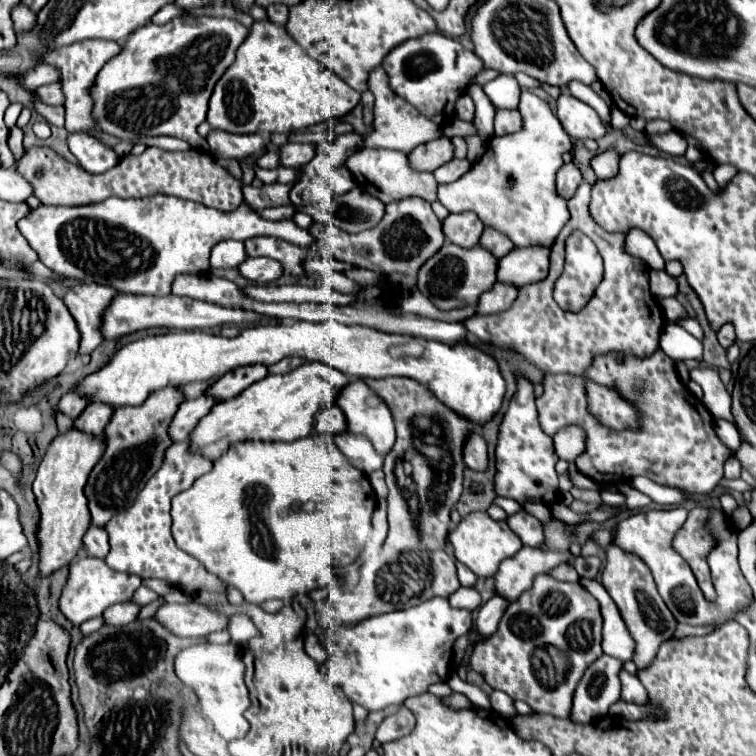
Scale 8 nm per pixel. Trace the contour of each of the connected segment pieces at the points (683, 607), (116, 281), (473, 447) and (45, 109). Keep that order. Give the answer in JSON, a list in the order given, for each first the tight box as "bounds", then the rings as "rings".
[{"bounds":[615,508,753,624],"rings":[[[671,508],[671,510],[649,510],[649,512],[639,512],[635,516],[629,516],[627,520],[619,522],[617,532],[615,532],[615,544],[631,554],[637,554],[645,560],[645,564],[651,568],[657,590],[675,616],[677,622],[685,624],[713,624],[713,622],[729,622],[731,614],[749,607],[753,602],[753,594],[747,580],[741,576],[739,564],[737,564],[737,530],[729,522],[723,510],[711,510],[711,520],[709,526],[713,528],[713,534],[719,538],[717,546],[709,552],[709,566],[711,566],[711,576],[717,588],[717,600],[707,602],[701,588],[697,586],[697,580],[689,568],[687,562],[683,562],[683,556],[673,550],[673,536],[675,532],[683,526],[685,522],[685,508]]]},{"bounds":[17,194,313,296],"rings":[[[161,194],[141,200],[109,198],[101,204],[89,204],[89,206],[39,206],[31,210],[25,218],[21,218],[17,222],[17,228],[25,236],[29,246],[37,252],[39,260],[51,272],[81,282],[107,284],[123,294],[151,294],[151,296],[169,296],[171,282],[175,280],[177,274],[205,274],[209,270],[211,248],[229,238],[247,240],[253,236],[275,236],[297,246],[313,244],[311,234],[299,228],[291,218],[279,222],[263,220],[245,201],[233,212],[221,212],[197,202],[189,202],[189,200],[185,202],[181,198],[161,196]]]},{"bounds":[463,434,489,472],"rings":[[[471,434],[467,438],[465,450],[463,450],[463,460],[471,470],[483,472],[487,470],[487,462],[489,462],[489,454],[487,454],[487,442],[483,440],[483,436],[479,434]]]},{"bounds":[31,92,65,126],"rings":[[[31,92],[31,102],[33,102],[35,110],[41,112],[41,114],[47,118],[49,124],[53,124],[53,126],[63,126],[63,122],[65,122],[65,118],[63,118],[63,108],[53,108],[53,106],[41,104],[41,102],[37,100],[37,96],[35,96],[35,92]]]}]

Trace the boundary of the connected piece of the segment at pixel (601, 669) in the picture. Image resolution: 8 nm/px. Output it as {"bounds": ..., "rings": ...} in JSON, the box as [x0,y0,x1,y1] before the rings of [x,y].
{"bounds":[569,654,623,724],"rings":[[[603,654],[597,658],[581,678],[569,720],[575,724],[591,724],[607,716],[609,706],[621,698],[619,672],[623,662]]]}

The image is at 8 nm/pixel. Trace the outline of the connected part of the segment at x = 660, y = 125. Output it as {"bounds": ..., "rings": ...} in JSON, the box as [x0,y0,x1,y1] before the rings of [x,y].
{"bounds":[645,120,673,134],"rings":[[[653,120],[647,122],[645,132],[647,134],[664,134],[665,132],[669,132],[671,128],[673,129],[671,124],[665,120]]]}

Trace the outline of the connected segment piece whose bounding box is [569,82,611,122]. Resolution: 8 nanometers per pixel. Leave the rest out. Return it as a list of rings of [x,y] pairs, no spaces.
[[[573,82],[573,84],[569,84],[569,94],[571,96],[575,96],[575,98],[579,98],[581,102],[585,102],[585,104],[589,104],[597,114],[599,114],[599,118],[603,120],[603,122],[609,122],[611,120],[611,114],[609,114],[609,106],[607,106],[607,102],[591,88],[591,86],[585,86],[585,84],[577,84],[577,82]]]

